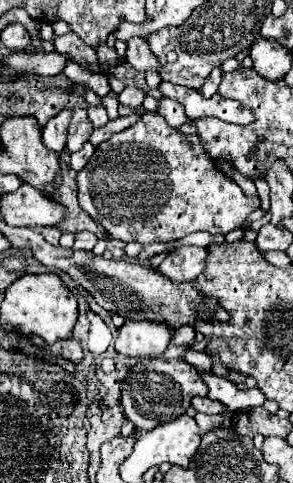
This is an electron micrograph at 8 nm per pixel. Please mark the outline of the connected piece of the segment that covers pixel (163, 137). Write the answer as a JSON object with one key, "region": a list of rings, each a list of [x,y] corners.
{"region":[[[145,112],[137,124],[99,144],[91,160],[77,174],[77,186],[81,208],[103,226],[111,238],[139,242],[143,246],[153,242],[173,242],[197,230],[225,234],[239,228],[245,218],[259,208],[259,198],[247,198],[231,178],[221,170],[215,170],[215,164],[207,158],[197,134],[187,136],[167,126],[157,112]]]}

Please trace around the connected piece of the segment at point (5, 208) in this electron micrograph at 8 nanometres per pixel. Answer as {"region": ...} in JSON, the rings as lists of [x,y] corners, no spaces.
{"region":[[[23,184],[17,192],[1,196],[1,216],[13,226],[57,226],[65,220],[67,208],[41,190]]]}

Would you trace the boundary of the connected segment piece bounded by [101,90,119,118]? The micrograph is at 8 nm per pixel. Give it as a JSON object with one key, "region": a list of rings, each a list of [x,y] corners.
{"region":[[[111,90],[111,92],[105,94],[101,100],[103,100],[103,104],[107,106],[109,116],[111,116],[111,118],[117,118],[117,116],[119,116],[119,112],[117,112],[117,108],[119,108],[119,104],[117,104],[117,94]]]}

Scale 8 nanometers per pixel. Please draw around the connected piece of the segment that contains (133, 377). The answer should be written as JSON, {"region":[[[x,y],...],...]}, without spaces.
{"region":[[[139,360],[121,382],[121,404],[125,416],[135,424],[137,430],[153,430],[157,424],[169,422],[185,414],[191,406],[193,396],[207,396],[207,386],[199,376],[199,370],[185,360]]]}

